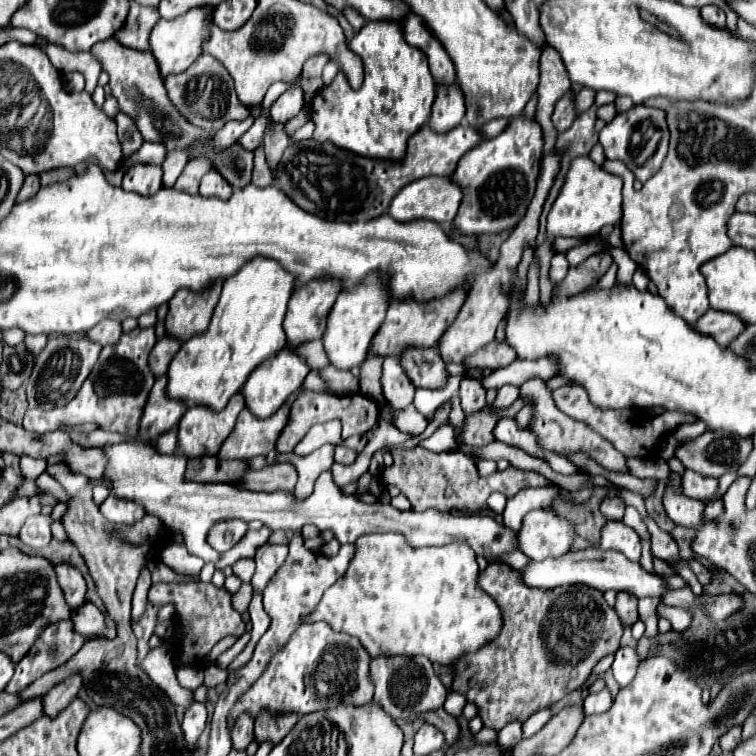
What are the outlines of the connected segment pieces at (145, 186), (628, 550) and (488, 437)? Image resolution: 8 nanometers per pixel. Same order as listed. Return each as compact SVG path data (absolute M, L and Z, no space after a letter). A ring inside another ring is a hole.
M150 163L132 165L122 181L126 191L138 191L140 195L154 195L162 187L162 167Z
M608 521L604 525L600 547L616 549L624 553L630 561L640 561L642 557L642 543L638 533L632 527L624 525L622 521Z
M472 413L466 417L466 429L462 435L462 441L474 447L484 447L490 441L494 441L492 429L496 425L498 417L488 413Z

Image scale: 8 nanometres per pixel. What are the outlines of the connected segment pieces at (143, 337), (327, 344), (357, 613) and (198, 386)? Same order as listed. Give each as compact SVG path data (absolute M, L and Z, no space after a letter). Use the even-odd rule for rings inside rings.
M134 329L130 333L122 333L122 345L108 345L102 349L92 373L88 375L88 379L84 381L82 389L78 391L78 395L62 405L62 407L54 407L50 411L34 411L34 409L28 409L28 413L24 415L24 427L28 431L34 431L34 433L46 433L46 431L56 431L60 429L62 425L80 425L80 423L94 423L106 431L116 431L116 433L122 433L126 437L136 437L138 433L138 423L140 423L140 417L142 417L142 409L144 409L144 403L148 399L148 393L154 385L154 375L150 373L148 369L148 353L150 349L154 347L156 343L156 337L154 337L154 329Z
M374 273L364 279L362 285L340 293L336 303L332 305L326 321L326 329L322 335L324 351L328 355L330 365L340 371L350 371L352 367L360 367L368 353L368 343L384 321L388 309L388 291L386 291L386 275Z
M386 533L386 535L362 535L356 541L356 555L350 561L350 567L346 571L346 575L342 579L338 579L322 597L322 601L318 603L314 615L310 615L310 623L312 621L328 621L334 631L344 631L348 635L356 635L362 643L362 647L368 651L368 655L372 659L380 657L380 655L424 655L428 657L432 663L456 663L460 657L464 657L466 653L474 653L478 649L482 649L484 645L488 645L492 639L498 637L498 633L502 631L504 625L504 617L502 617L502 609L500 605L486 595L486 591L478 585L478 563L476 563L476 555L474 551L470 551L470 547L462 545L462 543L454 543L454 545L446 545L446 547L420 547L414 549L408 543L404 543L404 539L396 533Z
M266 257L252 259L234 279L226 279L208 331L182 343L174 355L168 367L166 395L188 407L206 405L222 411L228 399L242 389L248 375L284 349L286 335L282 331L282 319L292 295L290 287L294 287L290 275Z

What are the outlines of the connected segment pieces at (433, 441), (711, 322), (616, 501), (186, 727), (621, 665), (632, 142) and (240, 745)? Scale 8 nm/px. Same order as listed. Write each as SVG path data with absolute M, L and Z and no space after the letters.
M445 424L438 428L430 437L422 440L422 447L430 451L452 451L458 449L454 443L454 428L450 424Z
M710 309L702 319L694 323L694 327L698 327L698 331L702 333L714 335L718 343L732 343L746 329L746 321L742 321L734 313Z
M604 497L600 503L600 511L606 519L622 519L624 517L622 497Z
M194 701L186 709L186 715L184 715L184 721L182 721L182 731L184 731L184 741L186 741L188 751L198 749L198 737L206 727L206 719L208 719L208 711L202 703Z
M620 647L616 651L614 663L612 663L612 671L614 671L614 679L618 681L620 687L626 687L626 683L630 683L630 679L634 679L638 663L640 663L640 659L638 659L636 649Z
M644 103L634 105L630 111L618 113L610 123L604 125L600 131L600 145L604 147L604 155L608 159L620 159L638 181L648 181L662 165L668 153L668 123L666 123L666 111L648 107Z
M242 713L234 727L232 727L232 743L236 749L246 749L248 743L254 739L254 717L248 713Z

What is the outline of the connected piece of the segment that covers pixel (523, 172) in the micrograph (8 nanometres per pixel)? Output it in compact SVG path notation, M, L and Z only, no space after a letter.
M520 115L498 137L484 139L458 161L458 167L450 175L450 181L462 189L462 203L458 215L454 217L454 225L462 231L462 235L470 237L484 233L502 233L508 229L512 231L520 223L536 191L542 145L544 139L540 125Z

